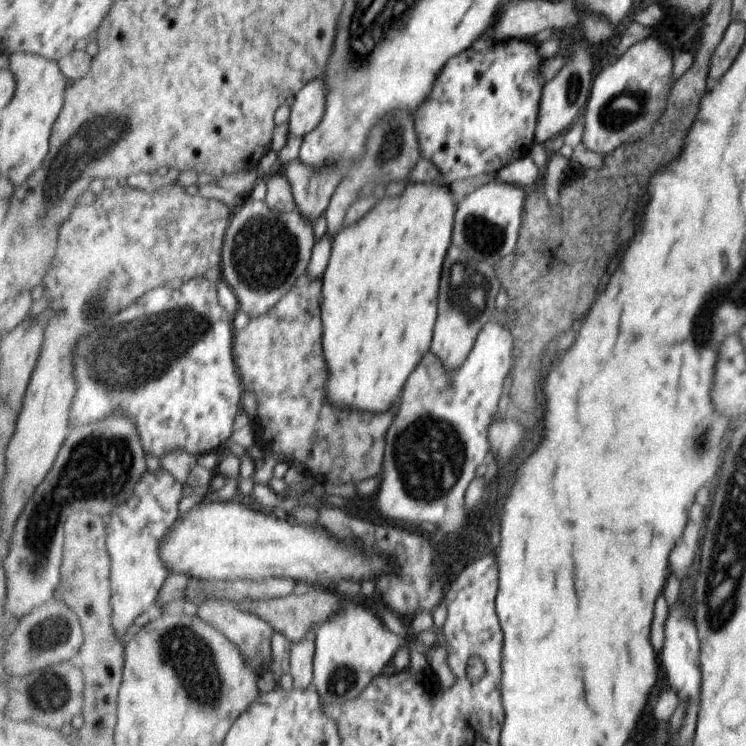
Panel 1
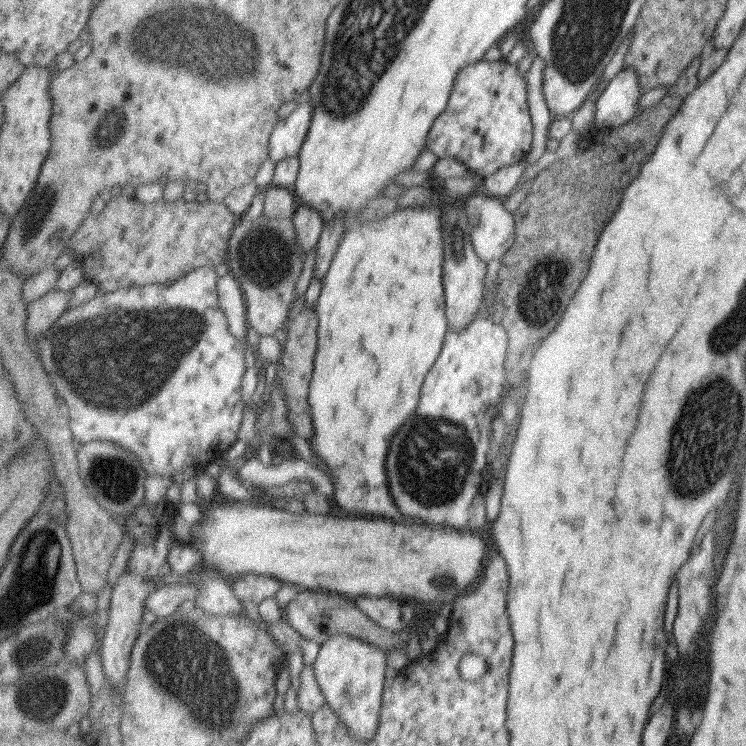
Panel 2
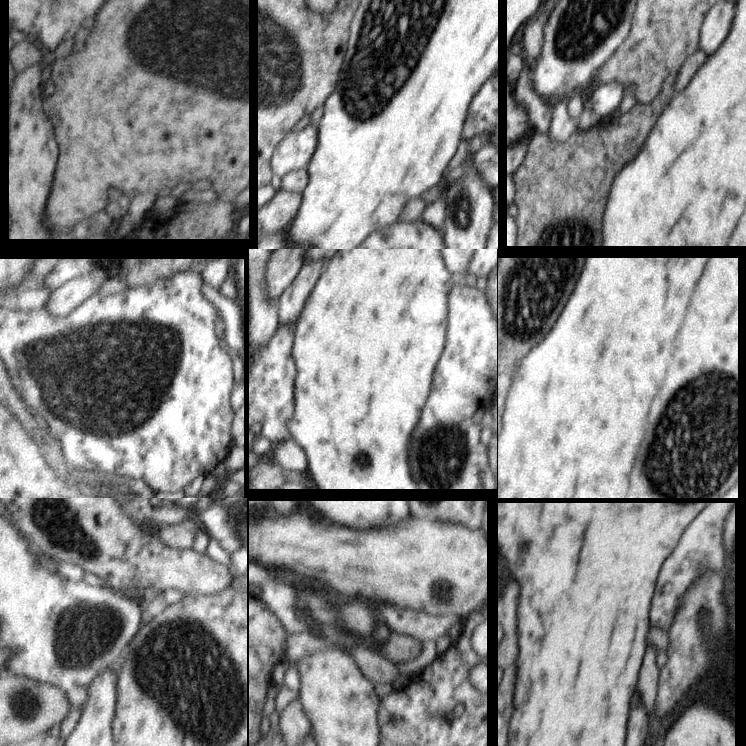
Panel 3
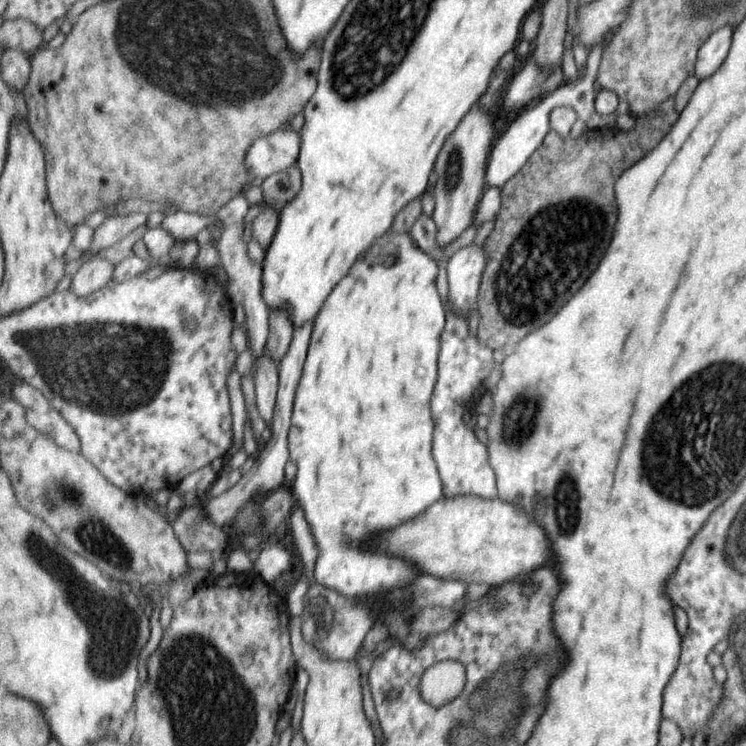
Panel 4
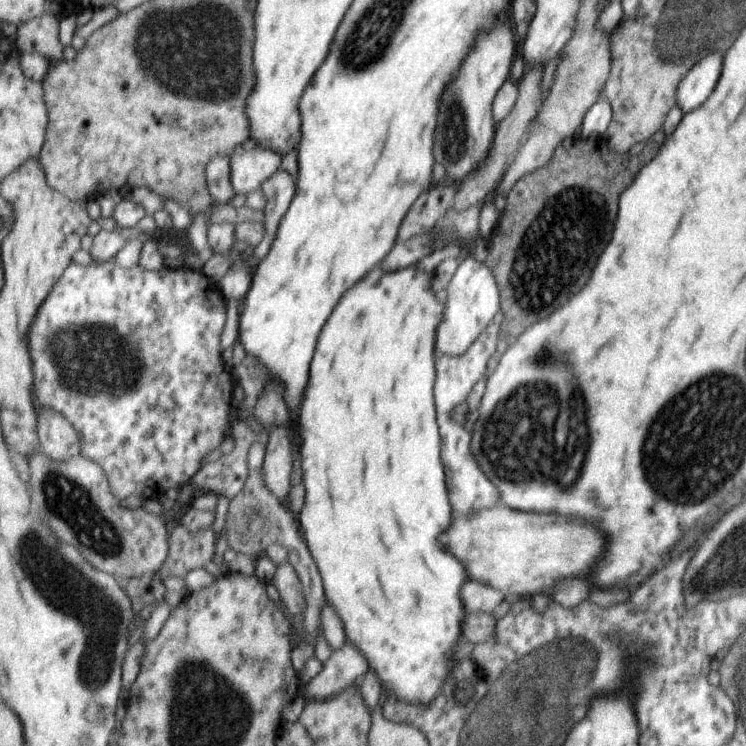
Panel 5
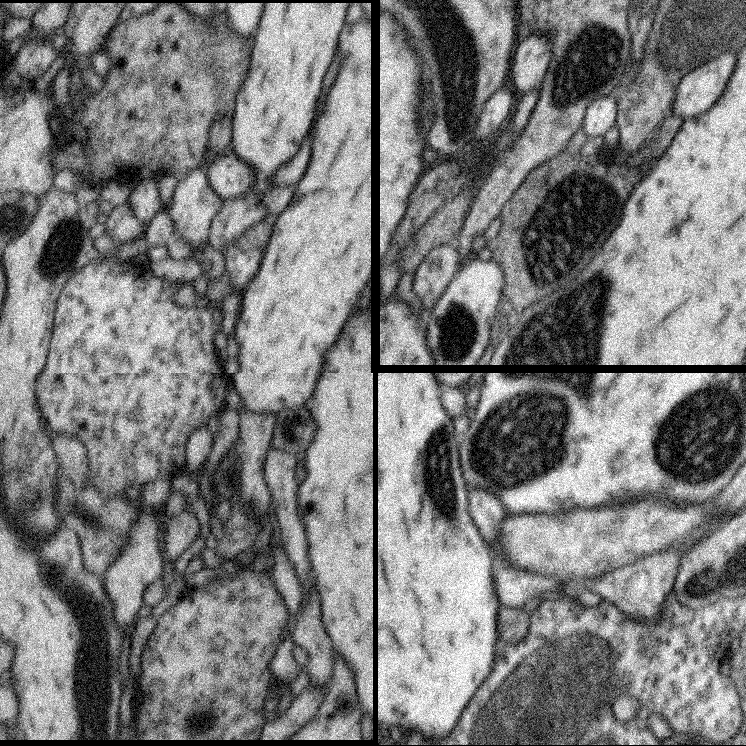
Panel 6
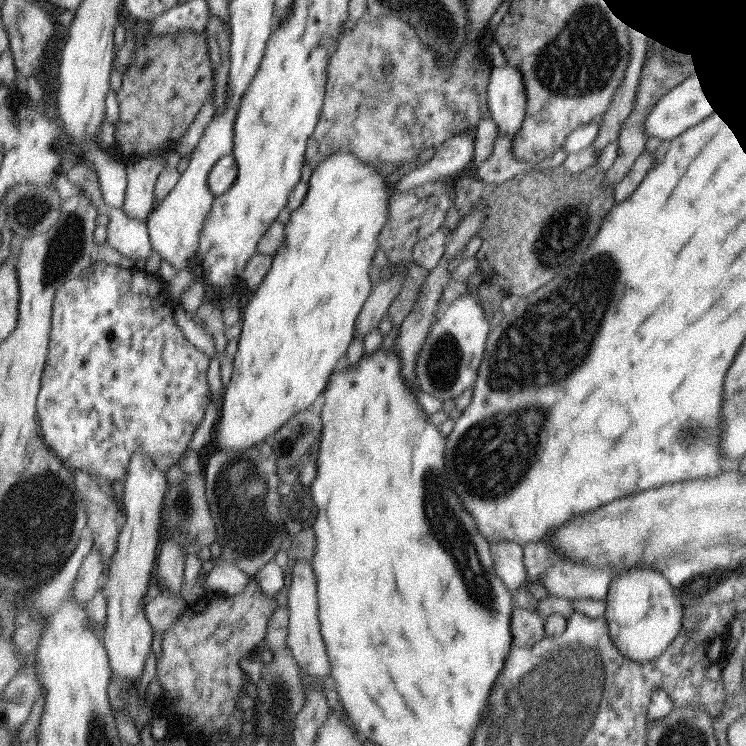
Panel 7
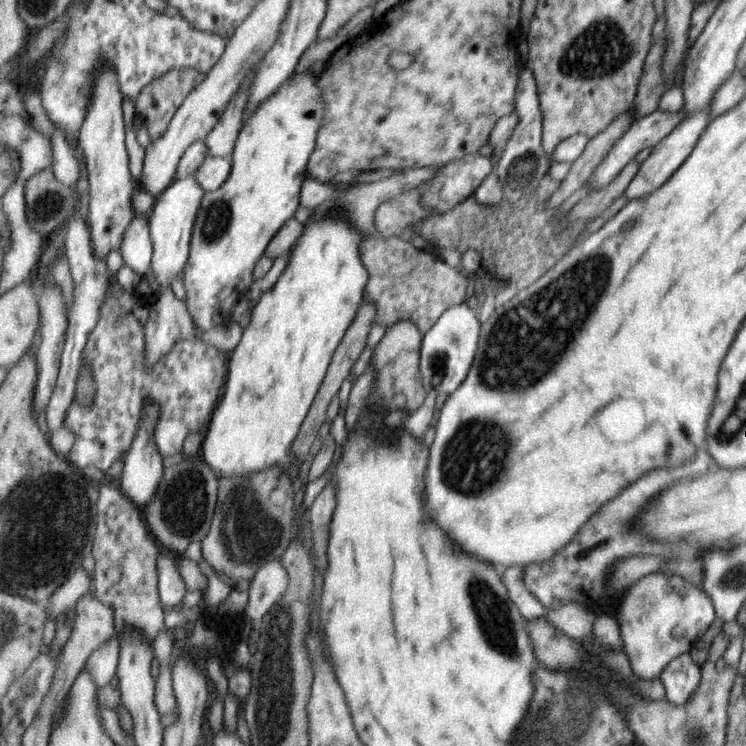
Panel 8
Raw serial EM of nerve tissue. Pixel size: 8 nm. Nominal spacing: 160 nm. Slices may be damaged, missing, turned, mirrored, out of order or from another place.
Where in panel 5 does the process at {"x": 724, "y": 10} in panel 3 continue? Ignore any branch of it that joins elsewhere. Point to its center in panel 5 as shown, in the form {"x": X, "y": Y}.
{"x": 696, "y": 86}

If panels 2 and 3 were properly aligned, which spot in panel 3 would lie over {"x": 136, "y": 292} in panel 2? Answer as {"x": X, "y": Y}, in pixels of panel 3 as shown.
{"x": 129, "y": 302}

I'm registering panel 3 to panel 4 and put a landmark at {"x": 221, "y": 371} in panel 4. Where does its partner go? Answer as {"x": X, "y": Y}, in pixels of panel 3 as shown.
{"x": 211, "y": 380}

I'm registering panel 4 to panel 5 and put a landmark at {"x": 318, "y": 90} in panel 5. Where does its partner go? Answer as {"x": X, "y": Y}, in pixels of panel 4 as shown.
{"x": 326, "y": 85}

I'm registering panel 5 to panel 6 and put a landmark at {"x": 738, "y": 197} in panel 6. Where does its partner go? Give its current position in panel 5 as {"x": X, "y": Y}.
{"x": 731, "y": 205}

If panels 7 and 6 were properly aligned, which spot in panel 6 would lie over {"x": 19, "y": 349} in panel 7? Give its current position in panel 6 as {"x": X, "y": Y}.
{"x": 16, "y": 351}

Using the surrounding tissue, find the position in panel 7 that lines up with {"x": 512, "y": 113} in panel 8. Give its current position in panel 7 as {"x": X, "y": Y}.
{"x": 491, "y": 115}

